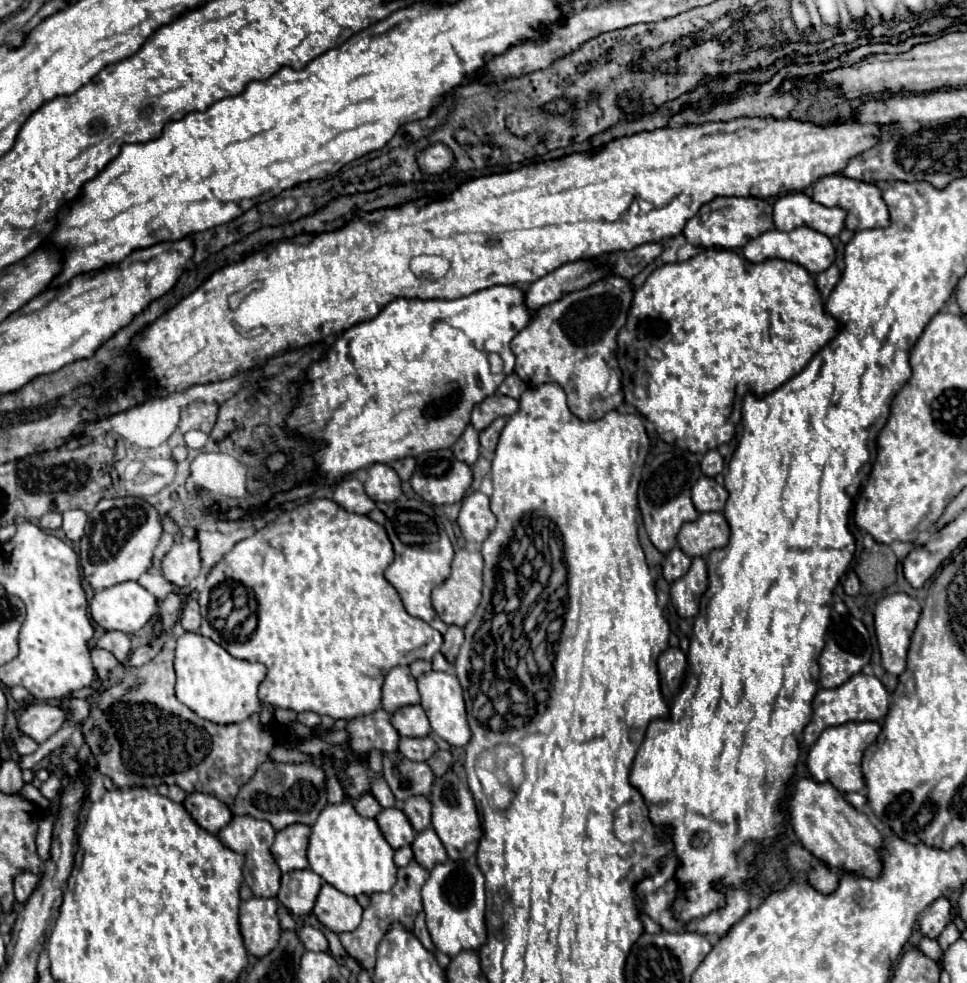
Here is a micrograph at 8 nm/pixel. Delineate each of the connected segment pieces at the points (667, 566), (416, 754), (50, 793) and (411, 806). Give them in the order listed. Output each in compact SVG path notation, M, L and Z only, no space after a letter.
M674 547L674 549L666 555L666 561L664 561L664 579L666 579L668 583L680 579L682 575L688 573L690 563L692 563L692 559L690 559L688 555L684 555L678 547Z
M402 737L400 739L400 753L408 757L410 761L428 761L436 749L438 747L430 737Z
M50 775L50 779L40 787L40 793L42 793L44 797L48 797L48 799L54 799L54 797L58 797L60 789L62 789L60 779L58 779L56 775Z
M410 797L402 805L402 811L410 819L414 831L424 831L430 827L430 809L432 805L426 797Z

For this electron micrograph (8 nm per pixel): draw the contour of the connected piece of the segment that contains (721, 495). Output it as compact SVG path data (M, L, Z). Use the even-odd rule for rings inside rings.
M702 477L692 487L692 503L698 513L722 511L728 499L728 491L710 477Z

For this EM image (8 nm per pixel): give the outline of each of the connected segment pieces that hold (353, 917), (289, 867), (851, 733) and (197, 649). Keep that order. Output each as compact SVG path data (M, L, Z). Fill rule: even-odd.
M328 883L322 885L312 913L328 931L336 935L354 931L362 919L362 907L358 905L358 901L340 893L338 889L332 889L332 885Z
M302 823L288 825L286 829L276 833L272 855L284 873L308 867L308 859L306 859L308 837L310 837L310 827Z
M872 721L828 727L818 737L818 741L814 743L814 747L808 753L808 769L810 769L812 777L820 777L820 781L824 781L824 777L828 777L828 781L832 781L832 785L836 785L836 789L840 789L840 793L860 791L864 787L862 755L864 755L866 747L876 741L878 733L880 733L880 725L872 723Z
M198 633L180 635L176 639L174 669L176 699L206 721L218 725L240 723L264 709L264 703L258 699L258 685L266 677L266 667L232 657L226 649L222 649L208 637L202 637Z

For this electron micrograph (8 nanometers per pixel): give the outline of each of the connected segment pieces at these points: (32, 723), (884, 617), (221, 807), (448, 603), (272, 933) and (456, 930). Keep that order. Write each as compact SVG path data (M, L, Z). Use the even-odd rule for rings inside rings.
M32 703L18 717L18 729L22 735L32 737L36 743L44 743L54 735L66 719L66 711L50 703Z
M894 593L894 595L886 595L884 599L880 599L876 603L874 609L874 625L876 625L876 637L878 637L878 647L882 653L882 667L892 673L894 677L898 677L904 669L906 669L906 655L908 655L908 645L910 645L910 637L916 629L920 617L920 603L906 595L906 593Z
M190 793L182 803L192 819L212 835L218 835L232 821L232 811L226 803L208 793Z
M468 549L456 551L450 577L432 591L432 607L446 625L464 627L474 617L474 611L482 597L482 567L484 567L484 563L482 563L482 557L478 551L468 551Z
M252 897L240 905L240 933L250 955L264 957L278 945L282 929L276 909L276 899L262 897Z
M474 857L468 861L446 861L444 865L436 865L422 887L422 903L432 943L444 955L456 957L466 949L478 951L486 943L484 875Z

